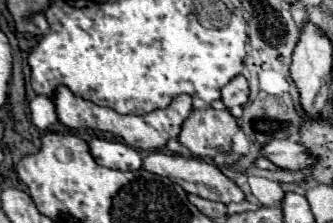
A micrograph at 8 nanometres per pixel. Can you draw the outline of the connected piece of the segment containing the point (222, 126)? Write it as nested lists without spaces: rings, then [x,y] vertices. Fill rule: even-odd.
[[[192,110],[190,118],[182,124],[182,130],[178,134],[178,140],[182,146],[186,146],[194,156],[202,158],[214,158],[220,152],[230,152],[232,148],[232,136],[240,130],[238,120],[232,116],[230,110]]]

